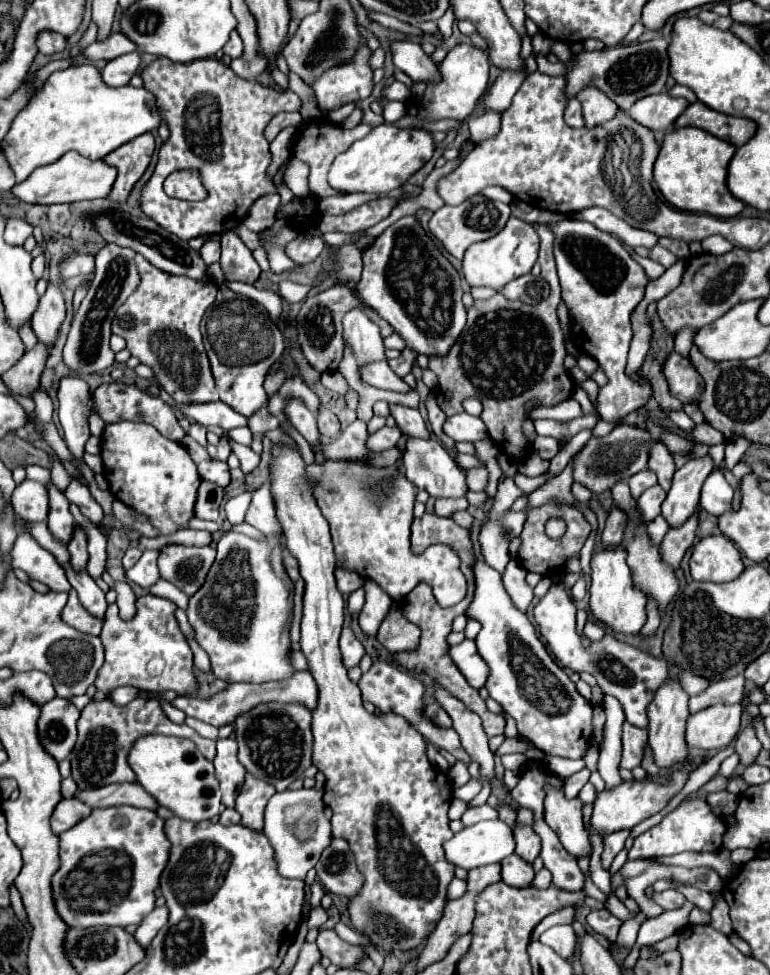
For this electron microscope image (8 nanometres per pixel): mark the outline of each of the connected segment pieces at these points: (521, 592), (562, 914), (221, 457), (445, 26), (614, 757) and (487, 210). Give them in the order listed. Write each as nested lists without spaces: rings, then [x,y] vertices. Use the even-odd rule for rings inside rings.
[[[514,559],[508,563],[508,567],[504,571],[504,587],[520,611],[526,611],[534,597],[532,587],[526,583],[526,575],[528,575],[528,571]]]
[[[567,906],[554,912],[552,915],[545,917],[534,929],[531,940],[538,941],[540,935],[544,933],[545,930],[556,925],[571,925],[575,918],[575,909],[573,907]]]
[[[220,439],[220,445],[218,447],[208,447],[208,453],[212,459],[218,459],[218,461],[226,461],[228,455],[232,453],[230,445],[228,445],[228,439]]]
[[[452,7],[444,13],[444,17],[438,19],[438,29],[442,31],[442,37],[448,39],[452,35],[452,23],[454,23],[454,13],[452,13]]]
[[[612,695],[602,697],[602,707],[606,713],[606,723],[604,739],[600,743],[598,771],[606,781],[606,787],[610,789],[623,782],[619,775],[619,765],[622,753],[622,723],[626,721],[626,715],[622,713],[622,705],[618,705],[618,699],[614,699]]]
[[[474,195],[474,197],[462,201],[462,203],[456,205],[456,207],[452,207],[452,205],[440,207],[440,209],[432,215],[432,219],[430,219],[430,223],[428,223],[428,229],[430,229],[430,233],[444,245],[444,249],[446,249],[452,257],[462,259],[464,251],[466,251],[472,243],[494,237],[496,233],[500,233],[500,231],[504,229],[504,225],[506,225],[508,219],[510,219],[510,207],[508,207],[506,203],[502,203],[502,201],[492,201],[492,199],[484,197],[484,195]]]

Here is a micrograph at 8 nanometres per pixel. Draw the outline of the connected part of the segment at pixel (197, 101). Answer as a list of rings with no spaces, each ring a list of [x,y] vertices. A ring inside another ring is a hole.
[[[160,57],[142,71],[142,77],[144,77],[144,87],[156,95],[160,115],[164,117],[170,129],[170,139],[162,145],[158,153],[156,169],[148,179],[148,183],[144,185],[142,195],[138,199],[144,215],[154,219],[160,227],[178,235],[180,239],[190,241],[200,235],[212,235],[212,233],[236,229],[260,197],[278,193],[274,177],[266,173],[268,165],[272,163],[272,155],[270,155],[270,145],[264,137],[264,127],[276,113],[300,111],[302,101],[296,93],[268,89],[258,85],[256,81],[242,79],[234,75],[234,71],[224,63],[220,63],[216,57],[198,59],[192,63],[172,63]],[[178,169],[196,169],[200,173],[202,185],[208,191],[208,197],[204,201],[180,201],[164,193],[162,189],[164,179]]]

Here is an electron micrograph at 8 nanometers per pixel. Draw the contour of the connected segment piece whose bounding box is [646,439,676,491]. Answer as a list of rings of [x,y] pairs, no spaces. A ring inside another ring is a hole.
[[[654,439],[654,447],[650,447],[650,461],[646,467],[656,473],[662,489],[668,491],[672,485],[672,475],[674,475],[676,467],[674,467],[674,459],[672,459],[670,451],[658,439]]]

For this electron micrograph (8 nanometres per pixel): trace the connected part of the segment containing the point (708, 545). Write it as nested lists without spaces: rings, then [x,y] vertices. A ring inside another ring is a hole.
[[[710,535],[694,545],[690,571],[694,581],[726,583],[744,571],[744,563],[740,551],[726,535]]]

